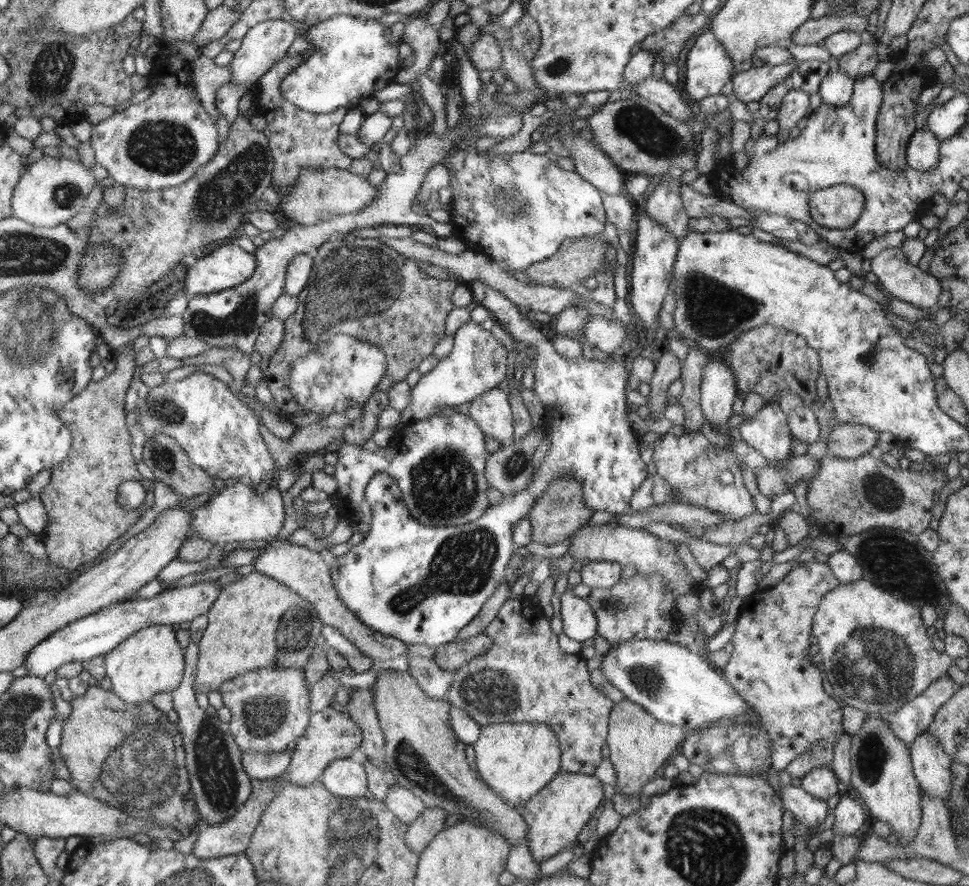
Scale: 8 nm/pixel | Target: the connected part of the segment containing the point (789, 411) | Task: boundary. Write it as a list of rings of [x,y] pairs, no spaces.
[[[784,392],[779,398],[780,408],[787,419],[791,434],[806,444],[820,440],[820,426],[812,409],[794,394]]]

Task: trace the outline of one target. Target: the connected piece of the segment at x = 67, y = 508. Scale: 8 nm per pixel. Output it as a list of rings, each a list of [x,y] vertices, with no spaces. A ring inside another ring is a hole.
[[[134,343],[126,344],[122,349],[112,354],[116,364],[116,370],[104,376],[100,382],[91,381],[85,390],[82,390],[75,398],[72,398],[58,412],[62,421],[72,432],[72,448],[68,456],[51,469],[50,484],[40,492],[38,496],[47,513],[47,525],[44,529],[46,540],[46,553],[52,563],[62,565],[68,571],[74,571],[81,564],[92,562],[116,540],[126,534],[126,531],[134,526],[140,517],[148,511],[155,502],[153,482],[148,481],[138,473],[136,462],[132,456],[132,429],[126,424],[125,397],[128,389],[133,386],[135,371]],[[136,480],[146,488],[146,499],[136,510],[124,510],[118,503],[118,490],[122,482]]]

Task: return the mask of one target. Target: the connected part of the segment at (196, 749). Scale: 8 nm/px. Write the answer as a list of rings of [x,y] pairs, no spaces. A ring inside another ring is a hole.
[[[191,642],[185,651],[186,666],[184,666],[184,676],[182,682],[176,690],[171,692],[173,698],[173,708],[178,713],[177,728],[182,735],[182,742],[185,750],[185,765],[189,774],[190,789],[192,789],[192,799],[196,801],[196,809],[201,816],[204,826],[217,825],[221,822],[230,820],[238,811],[240,806],[248,800],[251,792],[251,779],[248,773],[242,767],[242,751],[236,744],[228,723],[222,722],[218,716],[209,715],[204,708],[201,708],[196,702],[196,696],[193,688],[195,675],[197,673],[199,644]]]

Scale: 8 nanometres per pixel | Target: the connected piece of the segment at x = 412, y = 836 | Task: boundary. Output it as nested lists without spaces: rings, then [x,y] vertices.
[[[424,808],[424,812],[414,822],[409,823],[405,835],[405,844],[414,854],[422,853],[441,832],[446,821],[447,812],[442,808]]]

